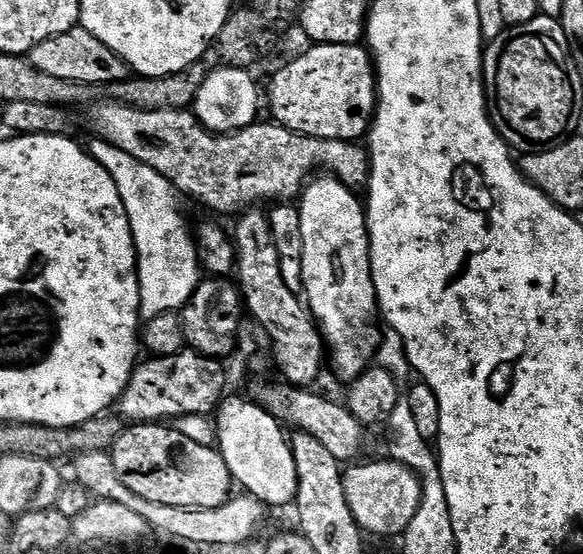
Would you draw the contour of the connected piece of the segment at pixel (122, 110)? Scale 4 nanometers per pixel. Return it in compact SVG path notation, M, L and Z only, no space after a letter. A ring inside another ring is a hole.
M98 101L92 104L87 114L90 125L97 130L94 131L96 138L115 145L115 149L123 149L123 153L131 153L131 157L135 157L135 161L143 161L143 165L151 165L151 169L155 169L155 173L163 173L163 177L167 177L167 181L171 181L171 185L176 187L182 196L190 195L191 198L198 199L203 206L210 207L221 215L233 217L254 205L265 205L261 203L296 200L304 191L307 180L318 169L335 176L354 189L364 188L369 181L369 152L357 141L312 139L286 127L280 127L272 121L258 121L244 127L242 131L216 135L213 131L205 130L204 125L189 109L176 111L160 107L148 111L112 101Z

